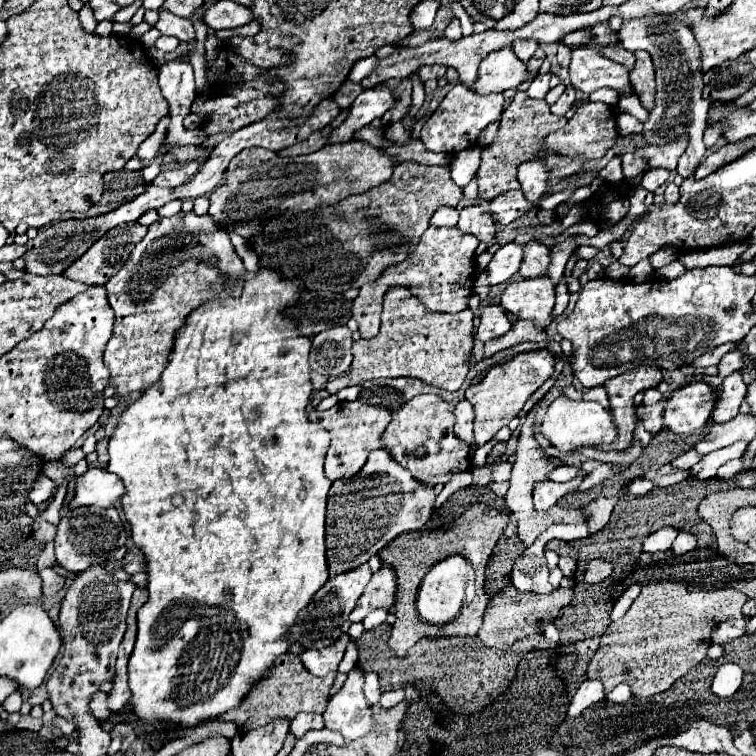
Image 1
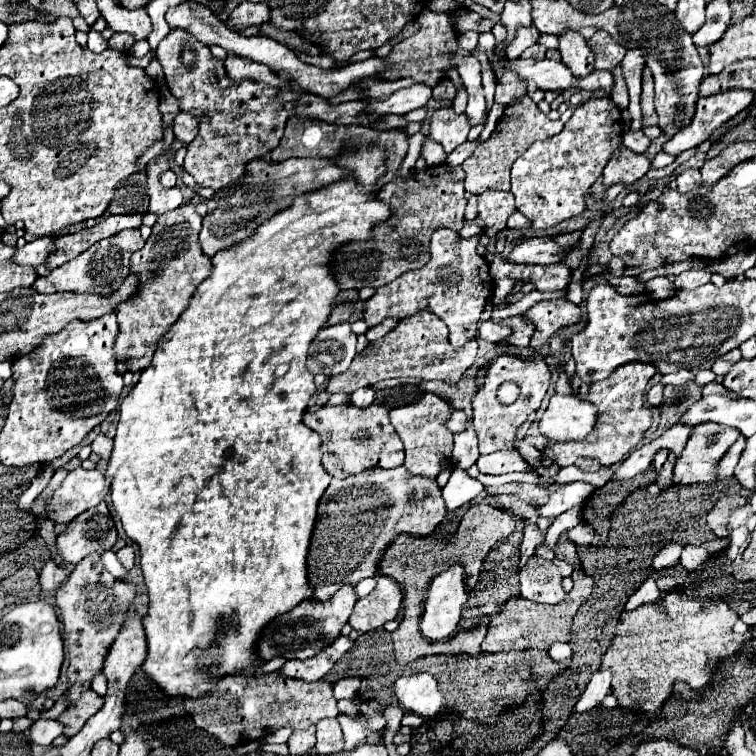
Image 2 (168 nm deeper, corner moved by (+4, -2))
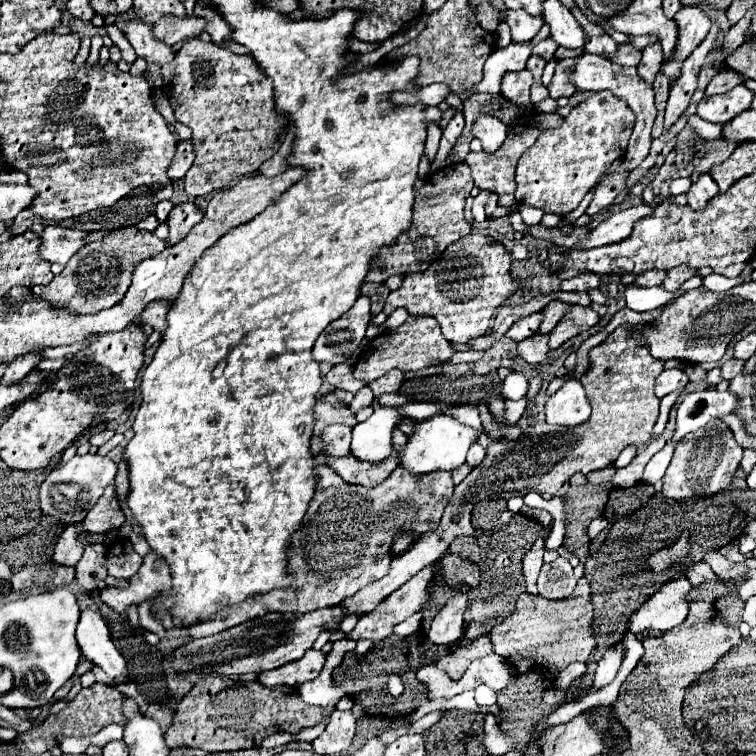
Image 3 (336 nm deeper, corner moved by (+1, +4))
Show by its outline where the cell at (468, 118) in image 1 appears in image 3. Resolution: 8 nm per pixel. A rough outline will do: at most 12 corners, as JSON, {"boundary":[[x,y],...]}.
{"boundary":[[505,72],[501,94],[517,104],[529,104],[531,72]]}

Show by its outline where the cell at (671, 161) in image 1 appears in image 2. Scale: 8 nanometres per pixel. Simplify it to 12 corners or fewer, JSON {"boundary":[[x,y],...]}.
{"boundary":[[750,90],[700,96],[664,152],[678,156],[746,110]]}

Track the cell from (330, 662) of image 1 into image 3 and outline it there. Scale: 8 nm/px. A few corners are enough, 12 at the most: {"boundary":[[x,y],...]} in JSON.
{"boundary":[[309,650],[293,664],[261,672],[265,686],[299,686],[325,666],[321,650]]}

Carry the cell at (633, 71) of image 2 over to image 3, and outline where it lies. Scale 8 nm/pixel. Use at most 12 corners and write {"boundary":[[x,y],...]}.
{"boundary":[[661,44],[643,48],[637,74],[645,84],[653,84],[663,64]]}

